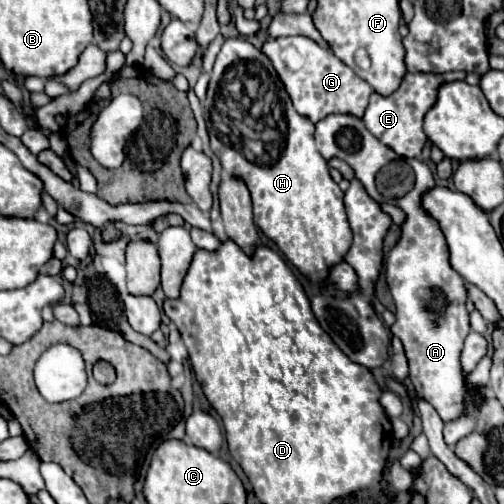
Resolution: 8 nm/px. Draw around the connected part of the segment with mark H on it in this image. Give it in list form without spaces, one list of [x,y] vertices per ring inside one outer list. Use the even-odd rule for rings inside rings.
[[[238,37],[238,39],[226,39],[226,41],[224,41],[224,45],[222,45],[222,49],[220,49],[218,57],[216,57],[216,63],[214,63],[212,75],[210,75],[210,85],[208,85],[208,97],[206,97],[206,101],[204,101],[204,113],[206,113],[204,117],[206,117],[206,121],[208,121],[206,125],[208,125],[208,133],[210,133],[210,147],[212,147],[214,155],[216,155],[218,159],[220,159],[220,163],[222,163],[222,169],[224,169],[224,171],[226,171],[226,173],[228,173],[230,177],[240,177],[240,179],[242,179],[242,181],[246,183],[248,191],[250,191],[250,197],[252,197],[252,207],[254,207],[254,223],[256,223],[256,225],[260,227],[260,231],[262,231],[262,233],[264,233],[264,235],[266,235],[268,239],[272,239],[272,241],[274,241],[274,243],[278,245],[278,249],[280,249],[280,251],[282,251],[282,253],[286,255],[286,259],[288,259],[288,261],[292,261],[292,265],[294,265],[294,267],[298,267],[298,269],[300,269],[300,273],[304,273],[304,275],[306,275],[306,277],[308,277],[310,281],[314,281],[316,285],[324,285],[324,279],[326,279],[326,275],[328,275],[328,269],[330,269],[330,267],[334,267],[334,263],[340,263],[340,261],[344,259],[344,255],[346,255],[346,251],[350,249],[350,243],[352,243],[352,231],[350,231],[350,225],[348,225],[348,219],[346,219],[346,211],[344,211],[344,201],[342,201],[342,199],[344,199],[344,193],[342,193],[342,191],[340,191],[340,187],[338,187],[338,185],[336,185],[336,183],[332,181],[332,177],[330,177],[330,173],[328,173],[328,163],[326,163],[326,159],[324,159],[324,157],[322,157],[322,155],[318,153],[318,149],[316,149],[316,143],[314,143],[314,123],[310,123],[310,119],[306,119],[306,117],[302,117],[302,115],[298,115],[298,113],[296,113],[296,109],[294,109],[294,105],[292,105],[292,101],[290,101],[290,97],[288,97],[288,93],[286,93],[286,89],[284,89],[284,85],[282,85],[280,77],[276,75],[276,71],[274,71],[272,63],[270,63],[270,59],[268,59],[266,55],[262,55],[262,51],[260,51],[258,47],[254,47],[254,45],[250,43],[250,41],[246,41],[244,37]],[[240,61],[242,61],[242,63],[246,63],[246,67],[248,67],[248,73],[250,73],[252,77],[258,77],[258,79],[260,79],[260,85],[262,85],[262,89],[258,89],[258,91],[264,91],[264,95],[262,95],[262,101],[264,101],[264,103],[262,103],[262,105],[268,105],[268,109],[262,109],[262,111],[260,111],[260,115],[258,115],[258,119],[254,121],[254,125],[246,125],[246,123],[242,123],[242,121],[240,121],[240,123],[234,123],[234,119],[232,119],[232,123],[230,123],[230,119],[226,119],[226,117],[222,117],[222,119],[220,119],[220,115],[224,115],[224,113],[222,113],[222,111],[218,111],[218,109],[216,109],[216,105],[214,105],[214,103],[216,103],[216,93],[220,91],[220,81],[224,79],[224,71],[226,71],[224,67],[234,67],[234,65],[236,65],[236,63],[240,63]]]

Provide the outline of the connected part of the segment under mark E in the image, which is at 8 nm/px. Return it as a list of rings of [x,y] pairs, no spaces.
[[[454,71],[454,73],[442,73],[442,75],[432,75],[432,73],[408,73],[402,81],[402,85],[398,87],[398,91],[394,91],[388,97],[382,97],[378,93],[372,93],[370,97],[370,105],[364,113],[364,123],[366,129],[386,147],[390,147],[396,155],[402,157],[416,157],[420,159],[420,151],[426,143],[426,135],[422,131],[422,119],[426,115],[426,111],[434,105],[436,101],[436,93],[438,87],[446,81],[456,81],[456,79],[466,79],[466,71]]]

